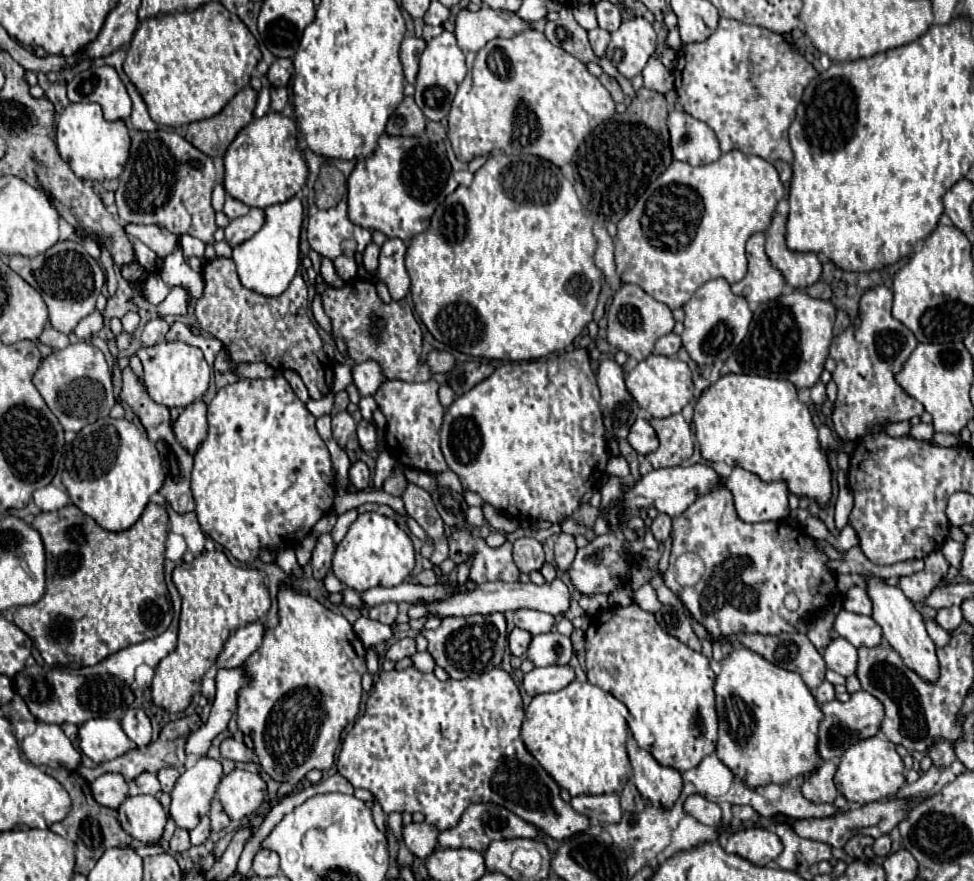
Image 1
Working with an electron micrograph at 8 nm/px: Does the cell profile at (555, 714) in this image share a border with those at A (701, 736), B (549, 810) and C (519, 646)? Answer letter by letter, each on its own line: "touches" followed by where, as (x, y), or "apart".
A: touches (610, 694)
B: touches (532, 754)
C: apart

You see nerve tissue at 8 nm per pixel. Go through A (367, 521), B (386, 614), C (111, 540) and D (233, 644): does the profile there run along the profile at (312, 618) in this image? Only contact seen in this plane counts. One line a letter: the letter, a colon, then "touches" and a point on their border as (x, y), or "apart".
A: apart
B: apart
C: apart
D: touches (256, 649)

